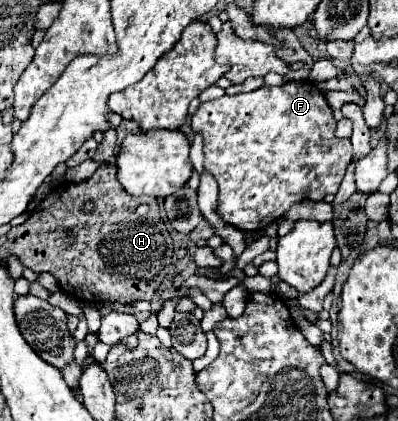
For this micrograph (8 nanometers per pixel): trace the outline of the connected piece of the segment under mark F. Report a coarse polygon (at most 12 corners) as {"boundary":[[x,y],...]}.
{"boundary":[[310,80],[204,102],[218,214],[262,232],[354,156]]}

